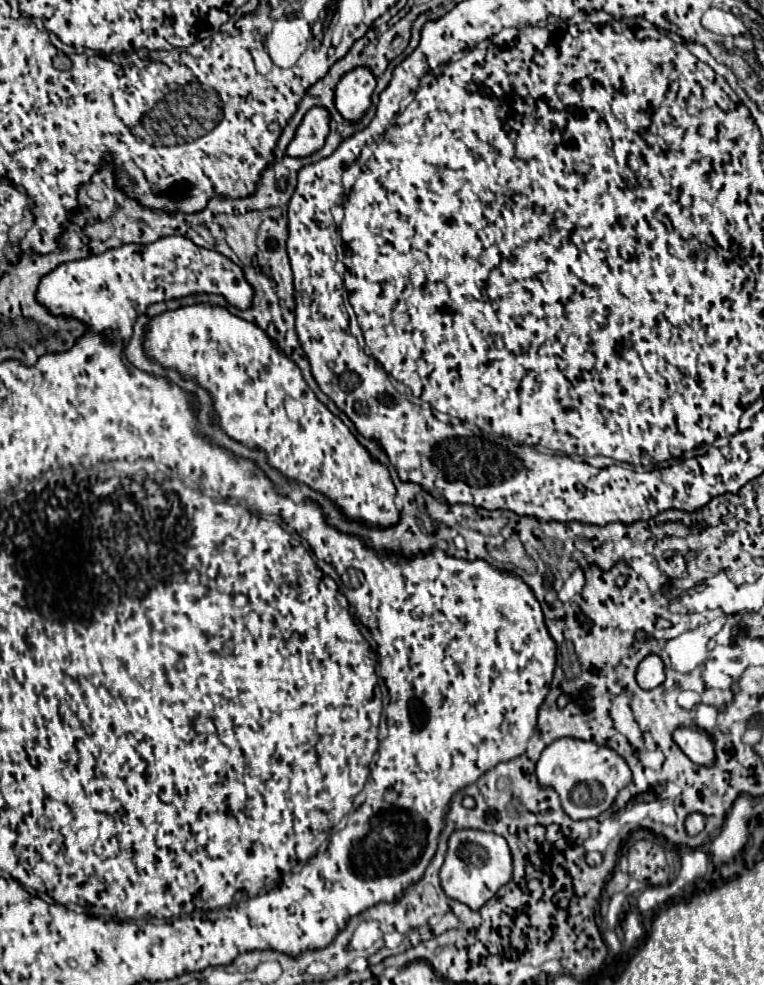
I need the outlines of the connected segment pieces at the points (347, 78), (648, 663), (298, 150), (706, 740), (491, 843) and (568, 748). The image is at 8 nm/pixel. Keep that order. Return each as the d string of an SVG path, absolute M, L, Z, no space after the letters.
M357 67L343 75L335 87L335 107L343 119L357 123L365 115L371 107L371 93L375 85L375 77L365 67Z
M657 655L645 657L637 668L637 683L641 689L652 690L665 681L665 667Z
M313 107L303 117L303 123L295 131L295 139L287 145L287 157L309 157L317 153L329 133L329 113L323 107Z
M693 727L693 729L677 729L673 733L673 739L693 763L703 765L703 767L715 765L713 739L705 731L697 729L697 727Z
M463 829L455 831L449 839L449 849L439 871L439 879L447 897L465 903L473 911L479 911L497 893L499 887L509 883L511 871L511 851L501 835L477 829Z
M557 739L541 753L537 763L537 777L541 785L549 785L557 791L563 811L571 819L583 821L599 817L613 805L617 793L629 785L631 769L625 759L609 747L579 739Z

